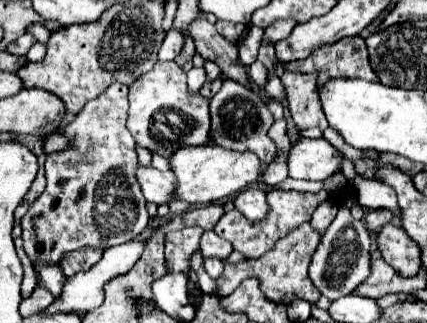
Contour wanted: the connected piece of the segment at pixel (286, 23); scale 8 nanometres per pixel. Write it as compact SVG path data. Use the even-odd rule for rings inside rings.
M279 19L279 21L275 21L275 23L271 23L267 29L265 29L265 37L263 37L263 41L279 41L279 39L285 39L289 33L291 33L291 29L295 27L295 21L293 19Z

